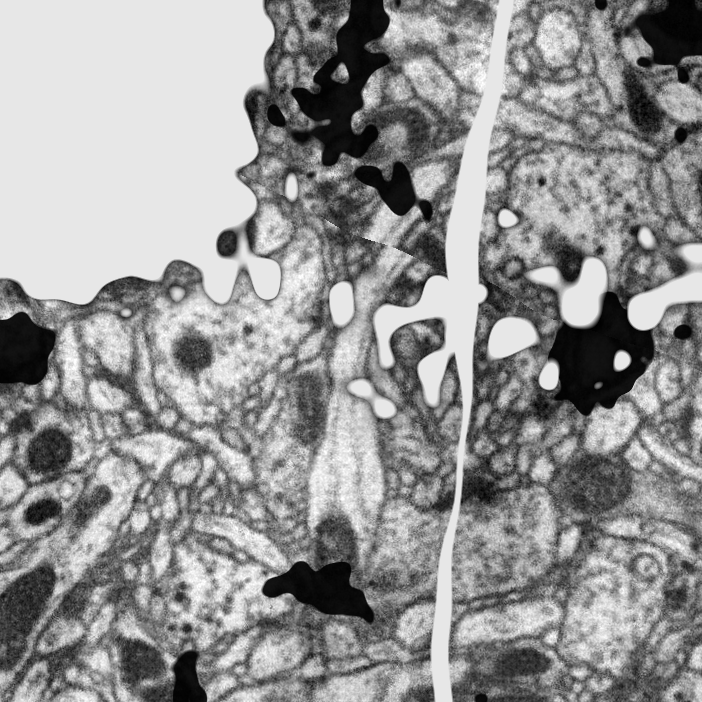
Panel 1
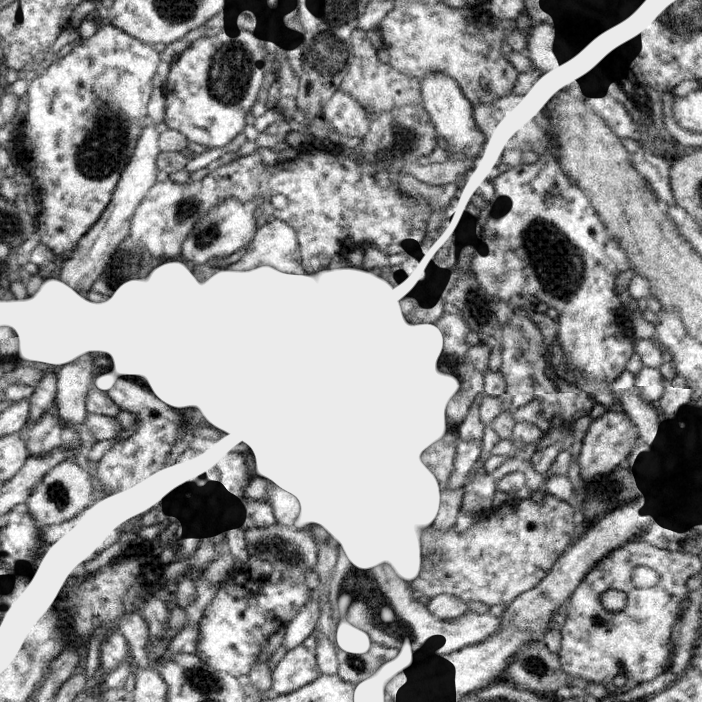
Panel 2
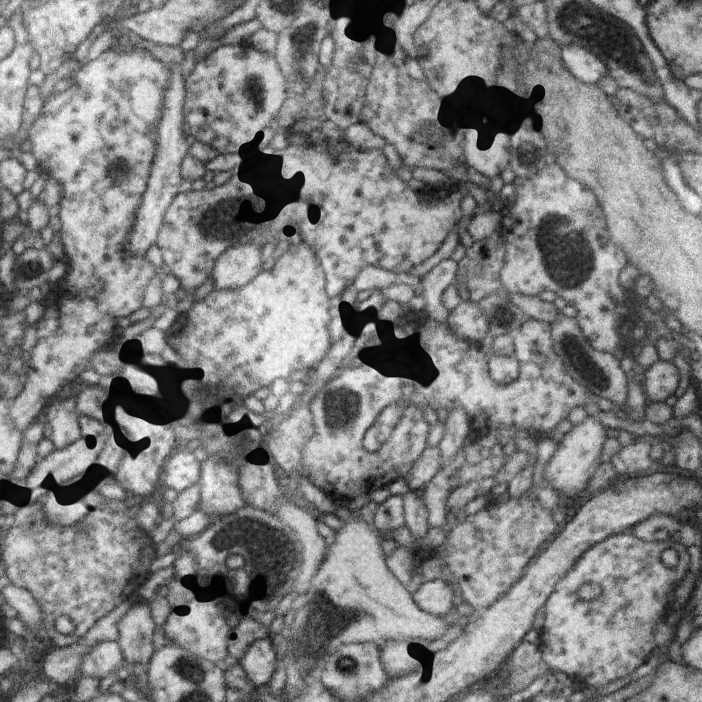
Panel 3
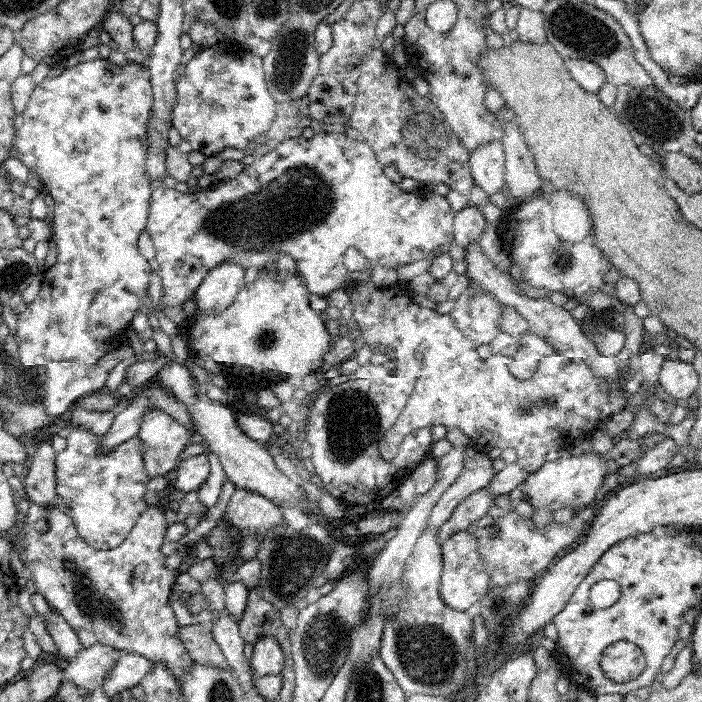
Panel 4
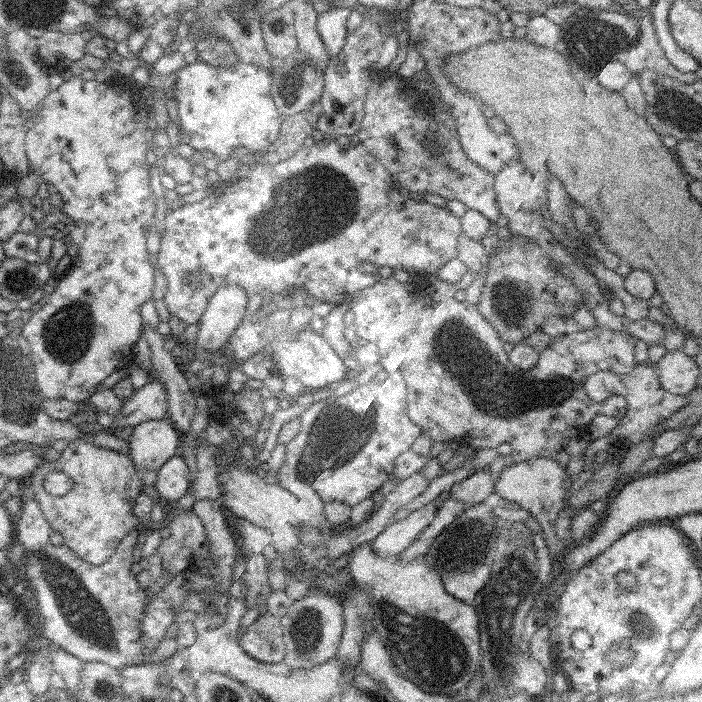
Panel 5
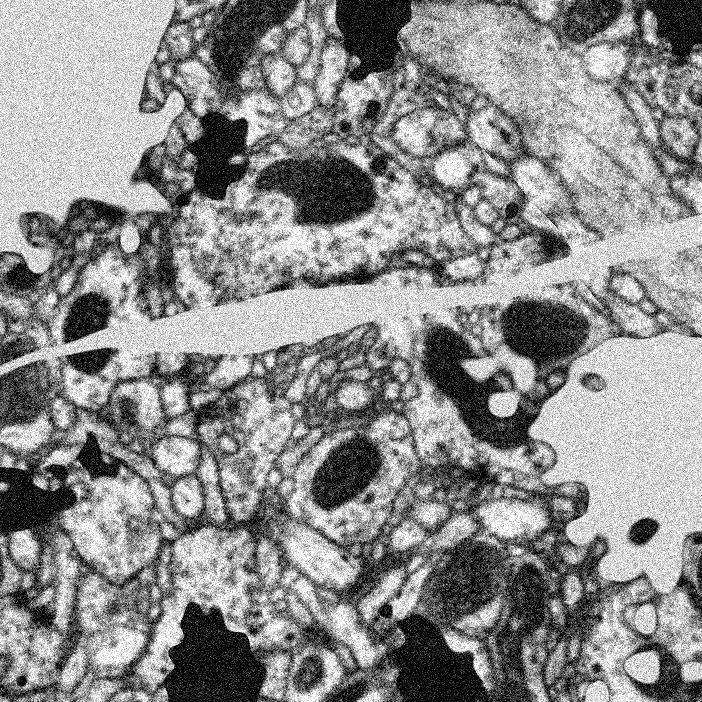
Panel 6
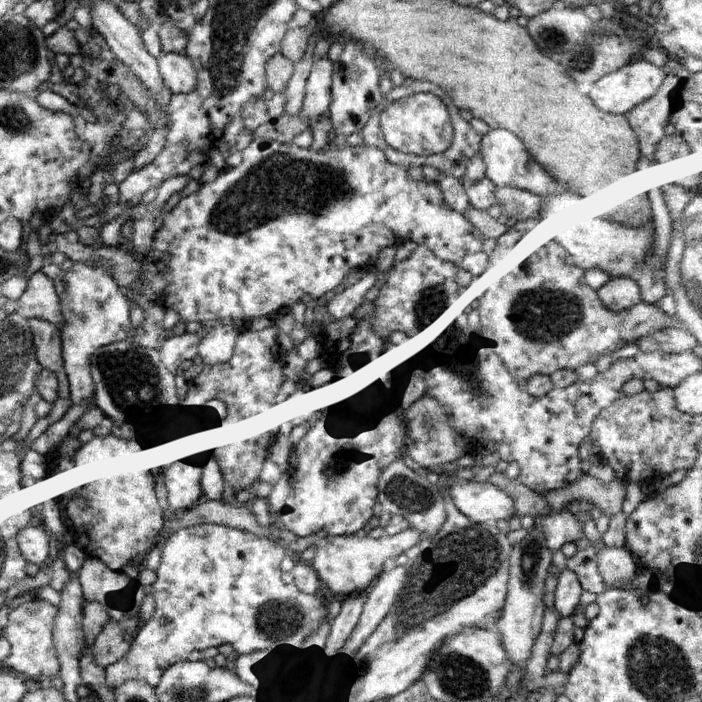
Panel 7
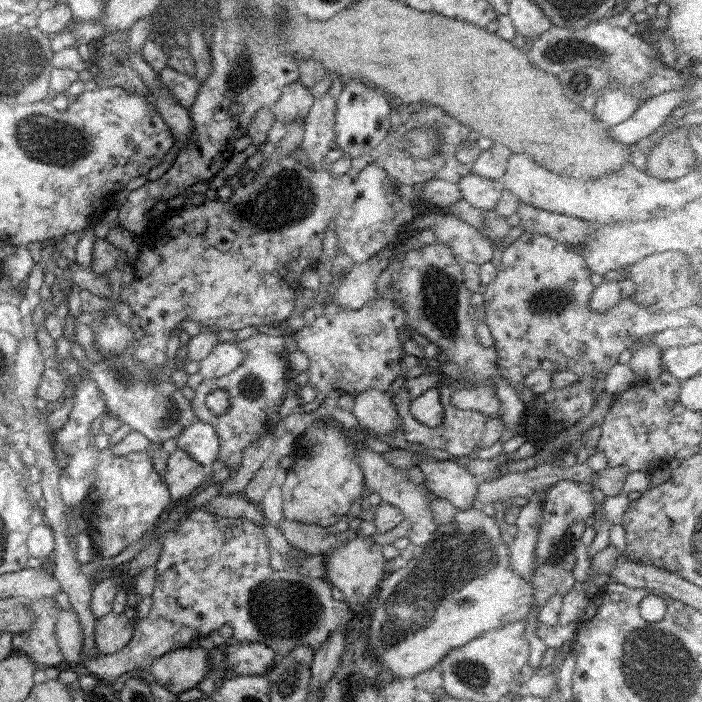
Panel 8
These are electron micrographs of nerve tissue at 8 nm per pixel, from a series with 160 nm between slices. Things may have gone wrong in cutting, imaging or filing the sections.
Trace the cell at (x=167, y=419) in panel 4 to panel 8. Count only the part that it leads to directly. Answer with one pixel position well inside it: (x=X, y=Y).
(x=200, y=441)

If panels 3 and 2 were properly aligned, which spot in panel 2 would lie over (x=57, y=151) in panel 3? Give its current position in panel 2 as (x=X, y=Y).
(x=36, y=145)

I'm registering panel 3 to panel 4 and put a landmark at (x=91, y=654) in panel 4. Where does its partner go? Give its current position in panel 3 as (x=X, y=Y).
(x=79, y=655)

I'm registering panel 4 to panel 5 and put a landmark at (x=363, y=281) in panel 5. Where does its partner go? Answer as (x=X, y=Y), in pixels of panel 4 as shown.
(x=356, y=274)

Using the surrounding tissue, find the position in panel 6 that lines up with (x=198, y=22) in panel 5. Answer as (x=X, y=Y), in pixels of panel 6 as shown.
(x=208, y=20)

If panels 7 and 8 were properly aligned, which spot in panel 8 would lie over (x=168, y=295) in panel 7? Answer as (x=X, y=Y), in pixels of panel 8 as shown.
(x=172, y=303)

